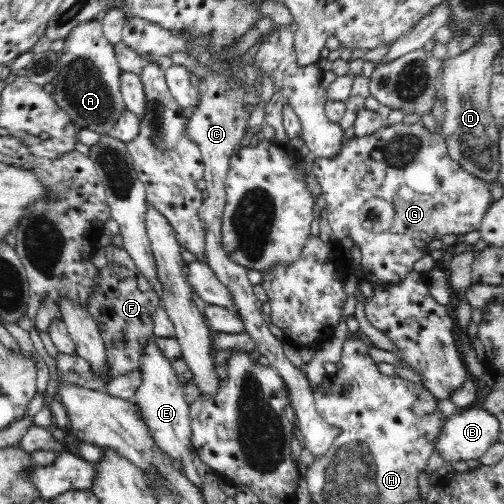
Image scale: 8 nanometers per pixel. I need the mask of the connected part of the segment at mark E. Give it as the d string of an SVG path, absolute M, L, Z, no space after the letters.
M152 336L143 344L140 366L138 367L140 382L133 395L133 402L140 408L142 420L145 421L156 446L170 459L182 461L188 481L200 488L202 481L195 470L189 453L191 448L188 446L191 440L190 415L189 404L183 393L184 383L178 380L178 373L172 367L172 360L168 359L166 353L162 353L157 341L158 338Z

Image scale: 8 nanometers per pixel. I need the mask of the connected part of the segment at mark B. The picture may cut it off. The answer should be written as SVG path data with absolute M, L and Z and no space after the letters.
M472 404L462 408L456 414L446 418L442 426L442 434L437 443L446 463L450 460L473 460L480 459L500 436L500 421L498 417L486 411L486 408Z

